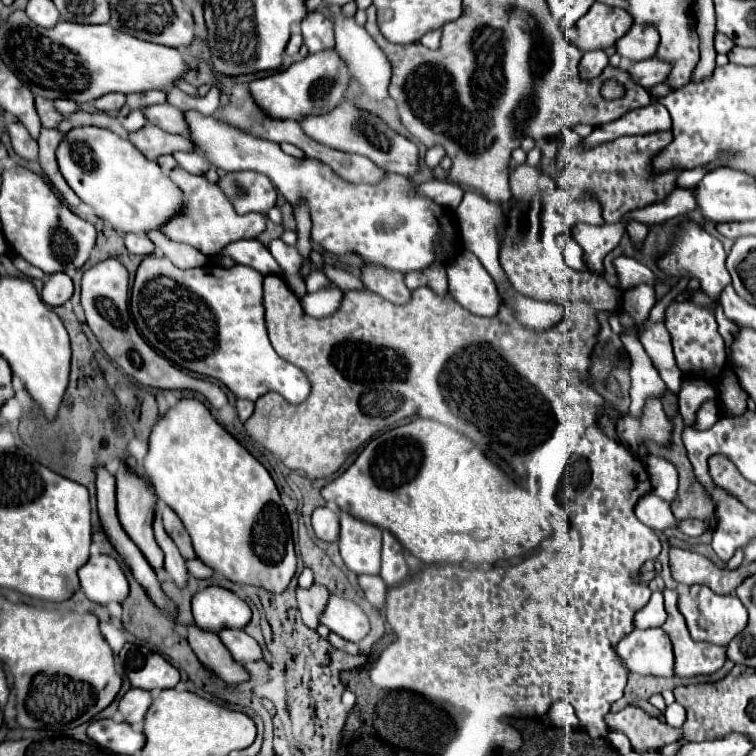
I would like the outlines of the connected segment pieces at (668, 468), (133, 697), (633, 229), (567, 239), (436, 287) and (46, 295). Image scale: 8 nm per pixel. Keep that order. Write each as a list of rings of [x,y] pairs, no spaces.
[[[650,455],[645,457],[644,462],[652,484],[652,492],[671,504],[677,497],[677,482],[673,476],[672,463]]]
[[[130,689],[122,699],[120,699],[120,705],[118,705],[118,711],[122,713],[124,721],[126,723],[140,723],[148,711],[152,703],[152,695],[146,691],[146,689]]]
[[[628,221],[626,223],[626,231],[630,233],[630,237],[634,241],[642,241],[646,237],[646,233],[648,233],[648,227],[642,225],[642,223],[638,223],[638,221]]]
[[[560,235],[558,241],[562,241],[562,251],[564,251],[566,263],[576,271],[586,271],[584,261],[582,261],[582,249],[578,247],[578,243],[570,235]]]
[[[432,265],[430,269],[424,269],[424,271],[412,271],[404,279],[406,279],[406,287],[408,289],[428,287],[428,289],[432,289],[438,295],[444,295],[448,291],[446,267],[444,265]]]
[[[54,273],[50,275],[50,281],[42,289],[42,301],[52,307],[58,307],[72,297],[72,291],[74,291],[72,279],[66,273]]]

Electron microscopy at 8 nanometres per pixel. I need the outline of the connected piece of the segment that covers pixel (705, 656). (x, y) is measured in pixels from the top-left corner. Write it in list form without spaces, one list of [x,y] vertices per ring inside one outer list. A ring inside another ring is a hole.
[[[664,589],[664,603],[668,619],[662,629],[668,633],[672,647],[674,647],[674,673],[678,677],[696,677],[696,675],[710,675],[718,671],[726,661],[726,647],[712,645],[706,641],[690,639],[686,629],[684,617],[678,611],[678,593]]]

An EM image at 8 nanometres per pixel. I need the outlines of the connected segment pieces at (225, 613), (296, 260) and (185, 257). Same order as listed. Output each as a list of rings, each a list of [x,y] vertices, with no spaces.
[[[208,585],[194,593],[192,613],[198,627],[212,631],[246,625],[250,621],[250,607],[232,591],[218,585]]]
[[[274,239],[270,243],[270,253],[276,259],[276,263],[280,265],[280,277],[286,281],[288,289],[302,299],[306,295],[306,285],[304,279],[300,275],[302,269],[302,257],[298,255],[296,247],[286,247],[286,243],[282,239]]]
[[[152,231],[152,233],[148,233],[148,237],[180,269],[204,267],[208,263],[208,257],[206,255],[200,255],[200,251],[196,251],[194,247],[180,245],[180,243],[168,239],[166,235],[162,235],[162,231]]]

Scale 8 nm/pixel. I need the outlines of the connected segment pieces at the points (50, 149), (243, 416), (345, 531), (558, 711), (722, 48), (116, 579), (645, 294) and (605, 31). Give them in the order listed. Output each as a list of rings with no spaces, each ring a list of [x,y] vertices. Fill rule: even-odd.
[[[40,129],[40,137],[38,137],[38,145],[40,145],[40,165],[44,169],[44,173],[48,175],[50,183],[58,189],[58,193],[64,197],[64,201],[70,207],[76,207],[80,203],[80,199],[76,197],[76,193],[68,187],[68,183],[64,181],[60,169],[58,169],[58,161],[56,161],[56,149],[60,145],[60,141],[64,139],[64,133],[58,129]]]
[[[238,399],[236,409],[238,409],[240,421],[246,421],[246,419],[252,415],[252,411],[254,411],[254,403],[252,403],[250,399]]]
[[[340,511],[340,555],[356,575],[380,575],[382,531]]]
[[[556,701],[556,703],[548,709],[546,715],[550,717],[550,721],[552,721],[556,727],[564,727],[564,729],[568,729],[568,731],[572,731],[572,729],[578,727],[576,713],[574,713],[574,709],[572,709],[572,705],[570,705],[568,701]]]
[[[716,31],[714,36],[714,47],[717,53],[727,54],[735,46],[734,41],[726,35]]]
[[[92,555],[80,569],[80,587],[94,603],[122,603],[128,597],[128,579],[118,561],[110,555]]]
[[[640,284],[624,292],[623,307],[630,313],[636,325],[646,321],[656,302],[655,288],[648,284]]]
[[[594,3],[576,23],[576,39],[572,41],[582,53],[612,47],[632,27],[632,17],[618,7]]]

